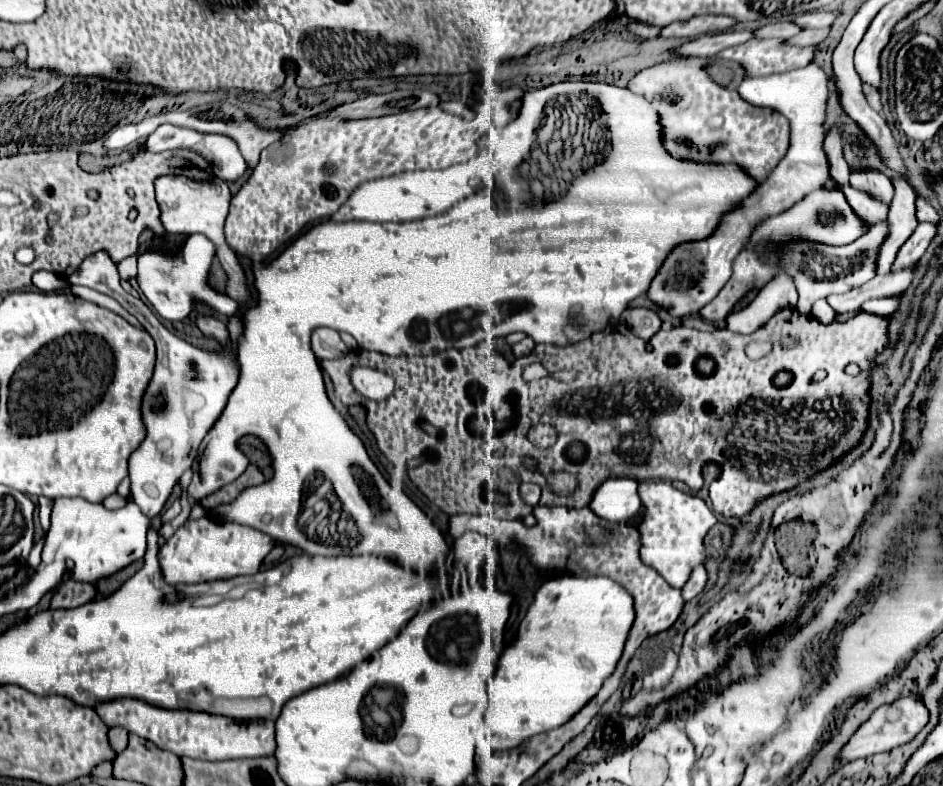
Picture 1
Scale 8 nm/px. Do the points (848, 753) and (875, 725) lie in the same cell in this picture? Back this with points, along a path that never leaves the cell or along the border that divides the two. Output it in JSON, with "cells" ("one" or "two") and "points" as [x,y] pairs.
{"cells":"one","points":[[858,736]]}

